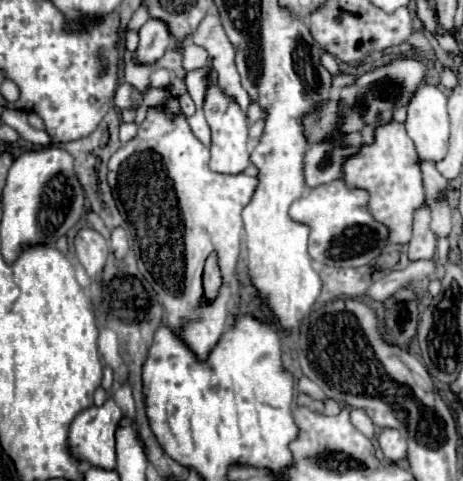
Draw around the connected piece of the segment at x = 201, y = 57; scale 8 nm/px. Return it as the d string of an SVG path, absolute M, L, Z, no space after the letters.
M186 45L183 56L183 67L186 72L205 66L210 61L207 51L200 49L200 47Z

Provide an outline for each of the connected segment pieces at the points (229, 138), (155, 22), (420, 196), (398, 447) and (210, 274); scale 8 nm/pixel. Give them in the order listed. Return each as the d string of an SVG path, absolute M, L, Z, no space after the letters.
M215 72L211 74L211 86L207 90L203 110L205 110L205 118L211 126L211 136L213 136L209 168L213 168L213 172L221 172L221 174L241 174L241 172L245 172L245 168L251 164L247 120L245 120L245 114L241 112L241 108L217 88Z
M149 18L139 30L139 48L135 50L135 60L145 64L157 62L171 42L173 34L169 32L169 26L159 18Z
M395 120L377 126L373 138L373 144L363 144L357 156L349 156L349 160L345 160L343 180L353 188L365 188L369 192L371 216L389 228L391 244L405 244L411 240L413 212L425 202L415 144L407 136L405 126Z
M381 428L377 432L377 442L387 460L401 460L407 454L405 438L395 428Z
M215 254L209 256L207 264L205 264L205 274L203 274L203 286L205 286L205 296L209 300L213 300L217 296L217 290L221 286L221 274L217 268L217 258Z

